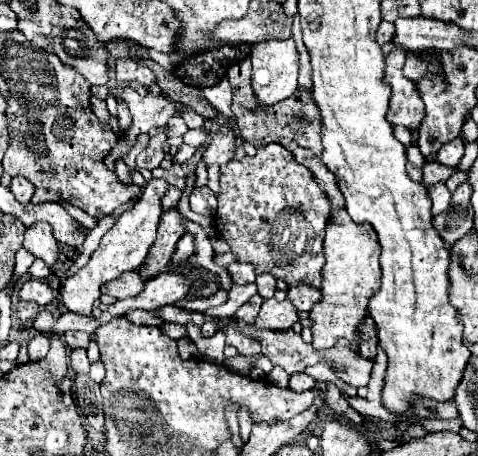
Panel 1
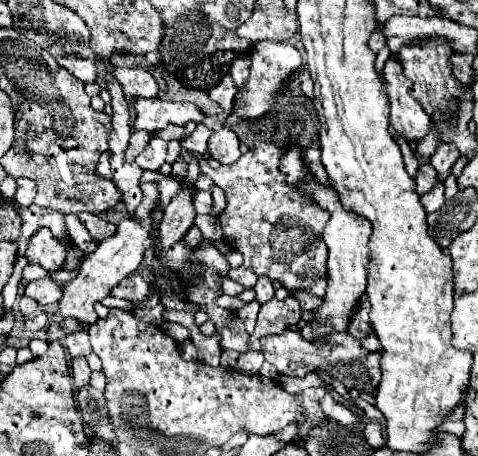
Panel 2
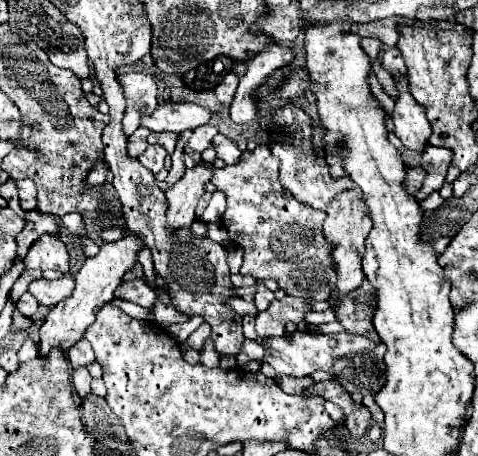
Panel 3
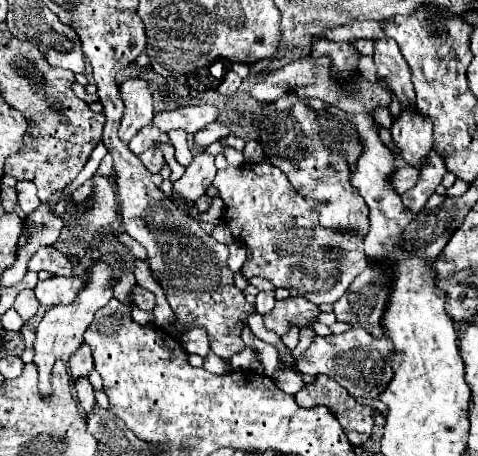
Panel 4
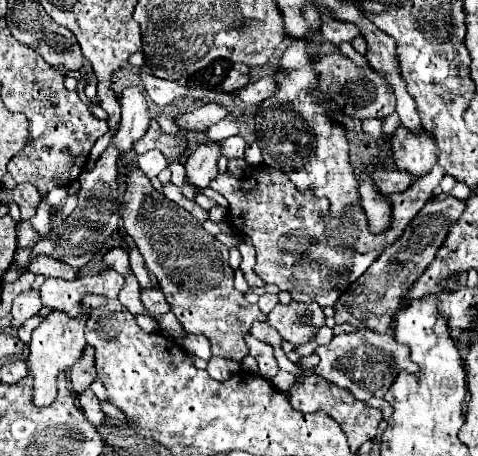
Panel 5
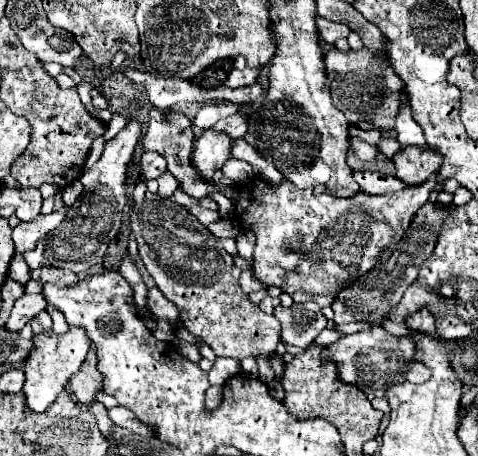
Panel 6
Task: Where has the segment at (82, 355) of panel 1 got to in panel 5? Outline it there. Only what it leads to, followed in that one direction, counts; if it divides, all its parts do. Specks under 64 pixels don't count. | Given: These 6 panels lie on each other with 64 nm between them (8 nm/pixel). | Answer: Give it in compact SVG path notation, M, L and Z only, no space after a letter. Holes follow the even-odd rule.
M86 388L86 390L80 394L80 406L84 408L84 414L86 414L86 418L90 420L90 424L94 424L94 426L102 424L104 412L102 412L102 408L100 408L98 398L94 396L94 392L92 392L90 388Z

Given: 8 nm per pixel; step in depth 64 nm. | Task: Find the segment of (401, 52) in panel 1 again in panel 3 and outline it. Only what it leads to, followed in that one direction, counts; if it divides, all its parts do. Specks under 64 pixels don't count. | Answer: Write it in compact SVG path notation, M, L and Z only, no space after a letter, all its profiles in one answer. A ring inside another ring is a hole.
M396 74L392 78L394 78L396 90L398 90L398 98L396 98L394 114L392 114L394 134L402 140L402 144L408 150L422 152L424 144L428 142L428 138L432 134L430 122L424 114L424 108L408 92L408 80L402 74Z

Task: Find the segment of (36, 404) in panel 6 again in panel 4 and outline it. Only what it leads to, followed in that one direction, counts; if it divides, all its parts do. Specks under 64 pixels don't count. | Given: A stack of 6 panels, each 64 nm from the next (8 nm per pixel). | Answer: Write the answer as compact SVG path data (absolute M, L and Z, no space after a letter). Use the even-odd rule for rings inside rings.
M98 260L94 262L86 274L84 274L84 286L82 290L78 292L76 300L72 304L58 304L58 306L52 306L42 322L38 324L36 328L36 342L34 342L34 362L38 366L38 374L40 374L40 392L44 398L50 396L50 370L56 362L56 358L60 360L68 360L68 356L72 352L76 352L76 348L84 342L84 332L86 328L92 324L92 318L94 318L94 312L102 306L106 306L112 298L112 292L114 292L114 282L116 282L116 272L114 272L114 266L106 260Z

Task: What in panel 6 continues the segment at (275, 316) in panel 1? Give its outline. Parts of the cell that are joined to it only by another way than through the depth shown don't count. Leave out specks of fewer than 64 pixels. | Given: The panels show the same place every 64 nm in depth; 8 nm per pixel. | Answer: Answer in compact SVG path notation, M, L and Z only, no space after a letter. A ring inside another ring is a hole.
M316 302L292 304L290 308L278 306L274 308L274 316L282 326L280 338L286 344L300 346L300 348L310 346L312 340L326 328L328 322L320 306L316 306Z

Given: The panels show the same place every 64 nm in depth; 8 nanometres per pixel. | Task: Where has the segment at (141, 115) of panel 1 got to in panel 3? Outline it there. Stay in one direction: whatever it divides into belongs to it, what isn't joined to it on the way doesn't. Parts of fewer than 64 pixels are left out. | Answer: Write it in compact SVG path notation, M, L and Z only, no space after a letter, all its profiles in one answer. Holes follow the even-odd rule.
M176 102L176 104L158 104L152 114L146 110L142 112L140 124L152 132L172 130L172 132L184 132L188 128L198 128L202 124L208 124L212 112L208 108L202 108L198 104L190 102Z

